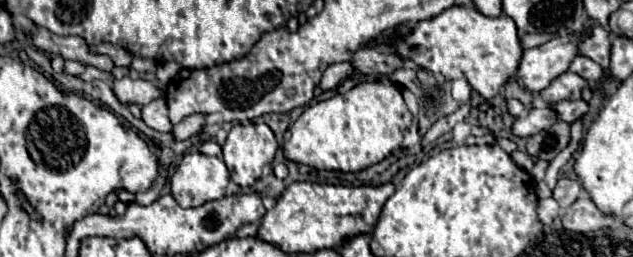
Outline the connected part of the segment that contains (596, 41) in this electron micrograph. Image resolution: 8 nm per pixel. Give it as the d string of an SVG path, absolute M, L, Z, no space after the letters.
M593 26L593 34L587 36L581 44L579 44L579 50L583 56L595 60L603 70L605 70L605 76L609 76L609 48L611 48L611 40L609 40L609 32L601 26Z

